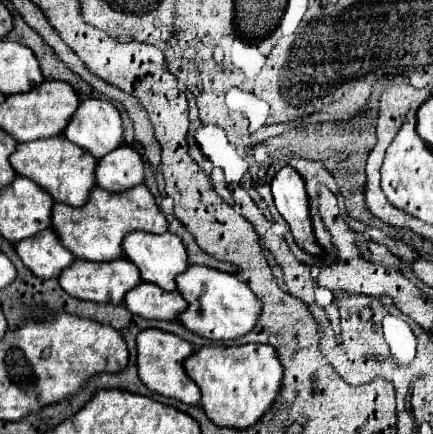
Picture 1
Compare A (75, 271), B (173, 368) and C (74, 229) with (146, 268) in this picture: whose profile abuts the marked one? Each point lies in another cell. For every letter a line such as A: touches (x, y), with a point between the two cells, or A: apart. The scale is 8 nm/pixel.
A: touches (135, 266)
B: apart
C: touches (142, 231)

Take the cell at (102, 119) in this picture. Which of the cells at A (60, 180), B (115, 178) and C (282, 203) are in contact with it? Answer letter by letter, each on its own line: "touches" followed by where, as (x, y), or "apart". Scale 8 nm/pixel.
A: touches (80, 146)
B: touches (110, 151)
C: apart

